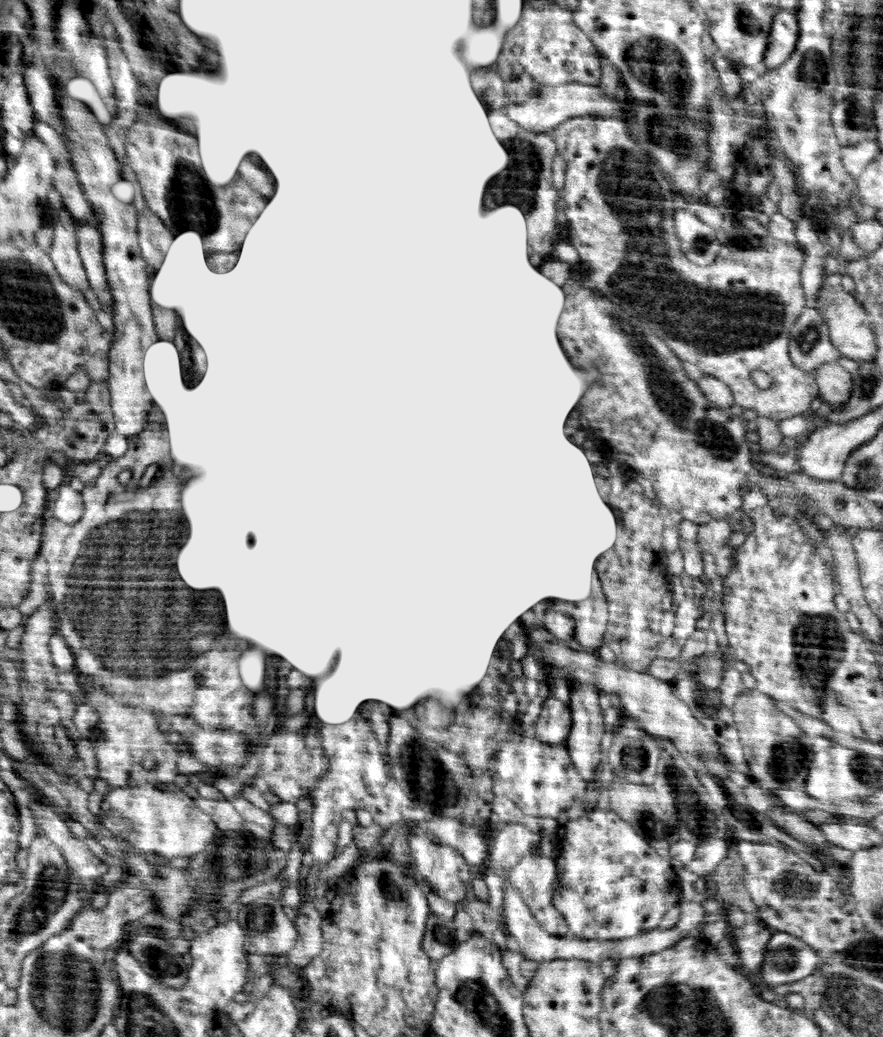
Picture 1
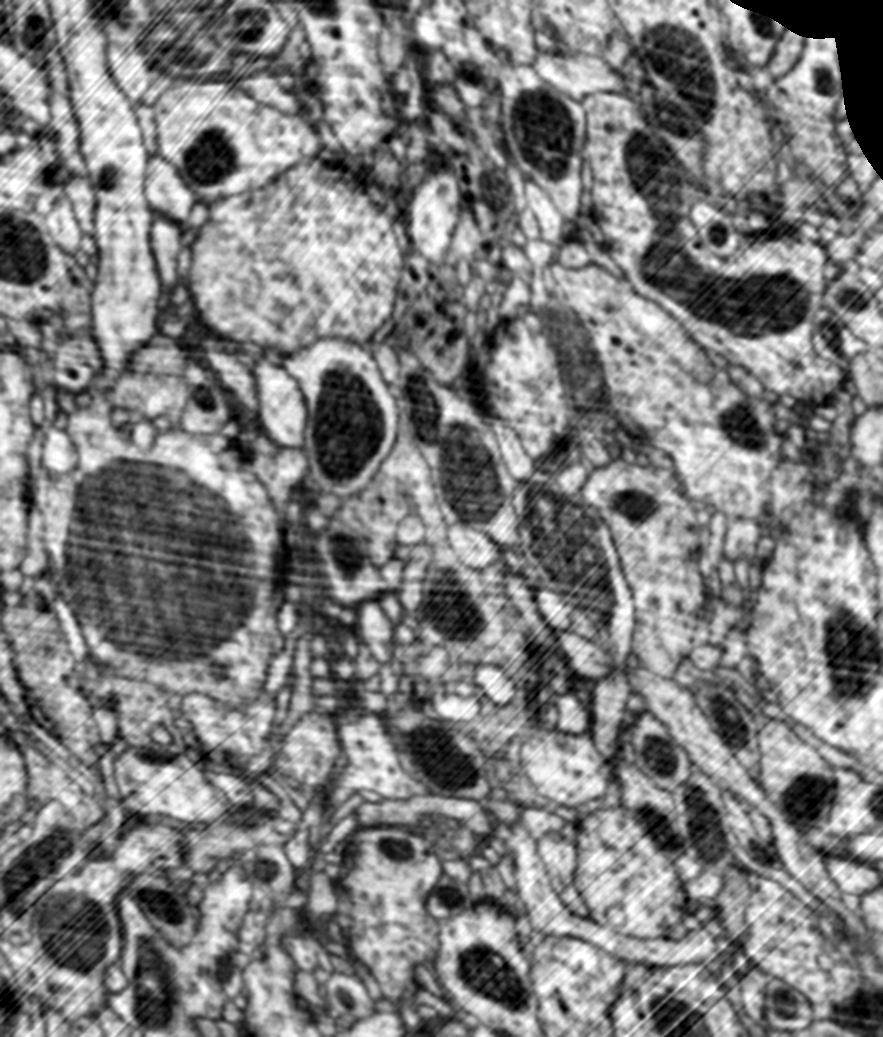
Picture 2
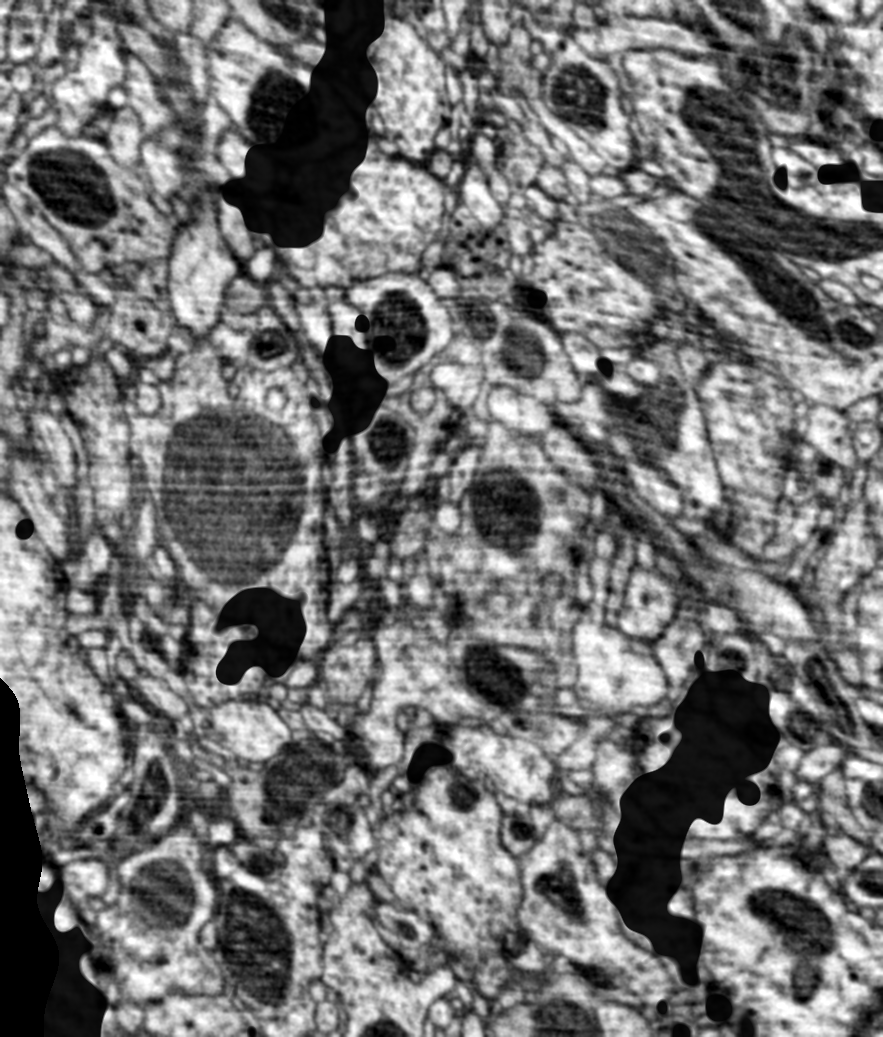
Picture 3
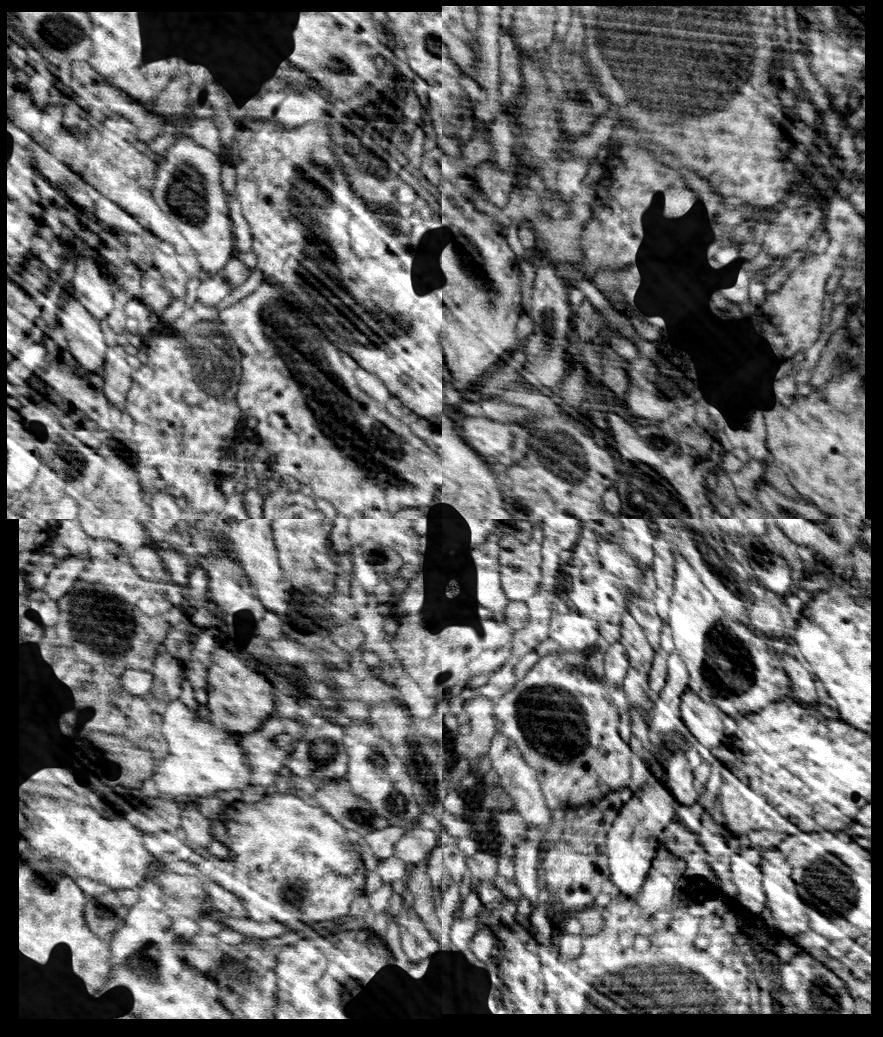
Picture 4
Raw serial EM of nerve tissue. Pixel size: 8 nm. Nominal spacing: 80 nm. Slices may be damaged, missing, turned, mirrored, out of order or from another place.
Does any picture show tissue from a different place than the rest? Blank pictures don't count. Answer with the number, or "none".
none

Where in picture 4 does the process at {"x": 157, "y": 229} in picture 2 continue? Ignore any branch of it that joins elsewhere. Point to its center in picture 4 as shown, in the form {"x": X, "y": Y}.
{"x": 680, "y": 777}

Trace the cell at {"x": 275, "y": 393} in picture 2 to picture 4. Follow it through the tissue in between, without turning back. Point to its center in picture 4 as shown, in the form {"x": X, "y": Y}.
{"x": 789, "y": 911}

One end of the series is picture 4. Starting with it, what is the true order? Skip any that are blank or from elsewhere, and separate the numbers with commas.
4, 3, 1, 2

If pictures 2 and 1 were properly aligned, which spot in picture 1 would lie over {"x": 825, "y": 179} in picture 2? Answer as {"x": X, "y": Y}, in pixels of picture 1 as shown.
{"x": 812, "y": 174}

